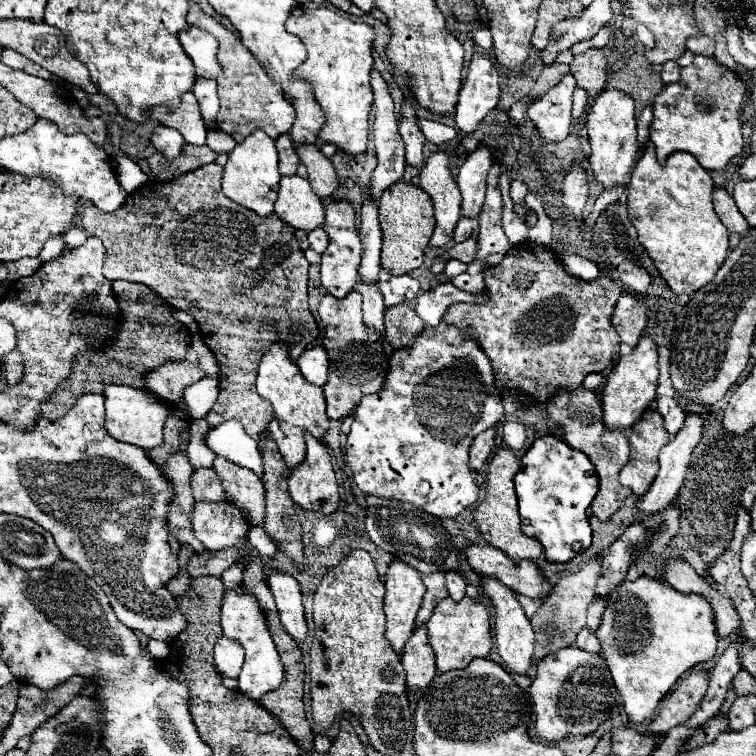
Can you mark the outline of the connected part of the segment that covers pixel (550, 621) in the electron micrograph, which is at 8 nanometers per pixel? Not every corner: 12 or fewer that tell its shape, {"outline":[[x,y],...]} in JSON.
{"outline":[[601,561],[563,577],[531,617],[533,665],[575,643]]}

